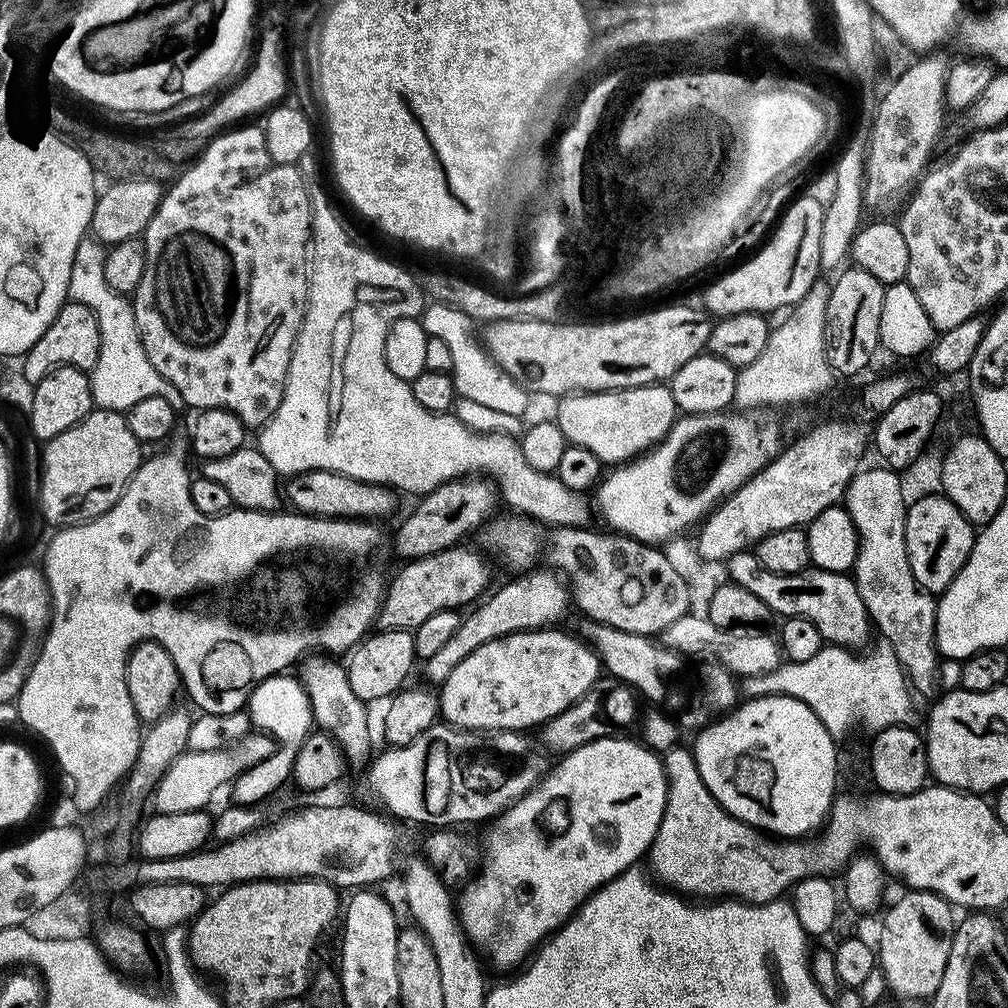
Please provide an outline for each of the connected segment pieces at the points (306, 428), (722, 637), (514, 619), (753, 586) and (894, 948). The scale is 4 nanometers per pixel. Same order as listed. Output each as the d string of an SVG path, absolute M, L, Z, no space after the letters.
M311 151L302 154L297 167L302 173L304 183L308 185L308 197L311 200L312 220L309 257L309 282L308 282L308 302L304 311L304 320L300 327L300 332L296 338L296 347L292 354L290 370L287 372L287 384L284 387L284 397L280 403L280 408L275 411L268 423L259 429L258 447L263 456L268 459L270 466L274 466L277 473L285 477L295 476L298 472L309 472L310 470L326 470L327 472L337 472L343 476L349 476L355 480L366 480L370 484L382 484L393 490L404 492L417 492L423 494L432 492L438 486L449 484L451 480L471 477L473 474L479 474L484 478L491 478L499 495L509 504L513 513L526 516L530 520L535 520L541 526L580 526L585 523L588 516L588 508L584 505L585 497L583 495L571 492L562 482L556 479L555 475L539 472L522 458L520 441L515 436L506 436L502 433L474 432L453 414L437 414L428 409L424 409L419 404L417 398L411 392L409 381L398 378L390 374L390 366L386 366L384 357L384 335L388 332L388 325L398 318L414 317L423 315L426 307L426 294L423 287L416 285L415 278L404 268L380 257L374 253L358 246L347 234L345 228L336 218L325 192L316 180L316 154Z
M689 612L676 620L671 626L660 634L661 643L676 649L681 655L710 656L718 660L725 671L731 675L740 675L740 678L760 676L779 667L782 662L782 652L779 643L759 632L735 632L729 629L714 626L712 620L705 615Z
M532 570L521 573L512 578L512 581L495 590L476 607L473 607L468 616L461 619L459 628L452 638L430 659L430 666L441 672L447 672L473 653L478 646L496 640L498 637L508 636L510 633L535 631L538 628L551 627L558 624L571 605L569 589L565 581L557 573Z
M752 550L728 557L726 567L727 579L731 583L742 586L742 590L750 590L750 594L756 595L757 598L762 598L762 602L766 602L766 606L770 606L770 610L777 617L801 616L802 619L812 622L818 628L825 645L860 650L869 643L868 611L851 575L827 572L815 566L809 566L798 574L774 574L766 570L762 562L758 562L755 551Z
M911 889L905 891L886 912L880 936L876 941L877 963L888 983L888 992L896 995L900 1000L924 1000L927 1001L938 990L942 982L942 974L946 970L946 962L949 961L950 946L955 932L956 917L953 907L947 900L930 891L918 891Z

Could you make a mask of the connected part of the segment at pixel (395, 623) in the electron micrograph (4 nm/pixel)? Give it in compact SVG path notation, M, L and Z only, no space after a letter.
M468 546L447 548L438 554L407 561L404 569L393 580L391 577L387 581L384 598L378 609L379 627L415 630L432 614L448 609L460 610L463 604L471 605L479 601L489 591L493 565L483 551L464 547Z

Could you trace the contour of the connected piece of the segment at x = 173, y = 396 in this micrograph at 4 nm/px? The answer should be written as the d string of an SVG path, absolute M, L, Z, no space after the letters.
M95 238L81 240L74 254L74 266L70 270L68 283L69 297L89 308L94 318L98 318L100 349L98 362L90 370L93 405L105 412L124 414L130 406L134 406L134 402L142 402L142 398L161 396L170 402L172 408L179 409L184 404L182 394L178 394L178 390L174 390L174 386L166 382L158 370L154 370L150 358L146 358L129 297L116 292L106 282L105 251L105 245Z

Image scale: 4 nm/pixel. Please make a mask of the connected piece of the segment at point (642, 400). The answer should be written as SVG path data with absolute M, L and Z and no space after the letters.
M663 383L641 388L619 388L616 392L582 392L569 394L559 401L554 413L556 425L568 439L608 466L619 466L655 449L672 424L678 419L678 409L671 387Z

